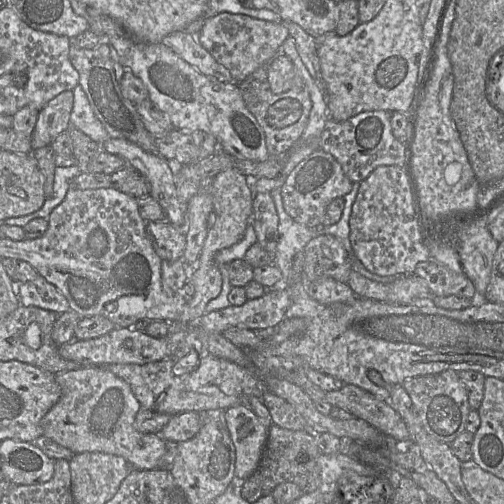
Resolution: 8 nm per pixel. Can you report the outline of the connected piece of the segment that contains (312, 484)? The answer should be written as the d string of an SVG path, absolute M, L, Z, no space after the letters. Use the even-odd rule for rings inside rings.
M272 423L260 463L254 473L245 480L242 497L254 503L261 497L273 493L276 486L285 481L297 484L304 494L324 488L317 463L321 454L315 440L315 433L312 431L284 429Z

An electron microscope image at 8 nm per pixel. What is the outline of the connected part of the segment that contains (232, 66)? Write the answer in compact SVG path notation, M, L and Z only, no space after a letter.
M221 12L204 20L197 40L212 57L230 72L234 82L241 82L263 64L279 54L280 46L289 36L282 21L270 22L243 14Z

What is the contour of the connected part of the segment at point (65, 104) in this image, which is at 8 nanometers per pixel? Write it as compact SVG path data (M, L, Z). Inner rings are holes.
M73 90L63 91L47 102L39 111L31 138L32 151L51 145L53 140L70 126Z

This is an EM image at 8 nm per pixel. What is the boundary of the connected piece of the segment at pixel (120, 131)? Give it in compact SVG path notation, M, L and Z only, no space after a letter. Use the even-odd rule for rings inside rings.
M102 41L94 49L84 49L71 42L69 59L79 73L79 85L84 90L95 116L102 123L109 137L125 139L147 152L158 153L155 138L145 129L135 105L121 93L120 83L125 68L116 59L111 45Z

